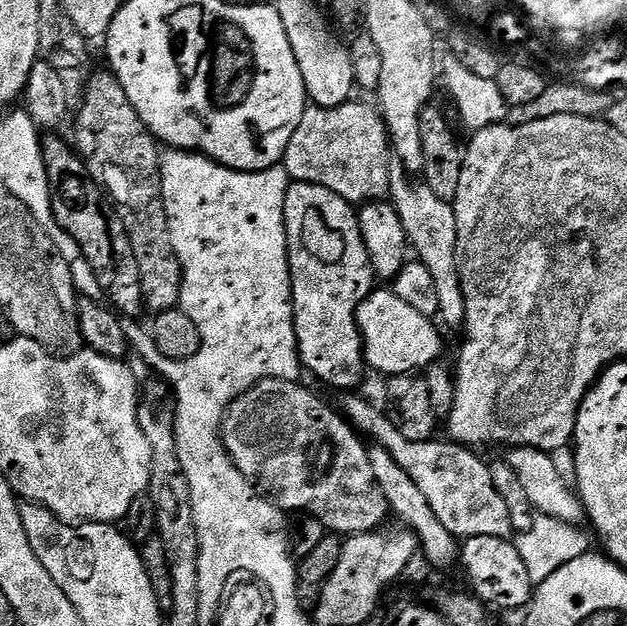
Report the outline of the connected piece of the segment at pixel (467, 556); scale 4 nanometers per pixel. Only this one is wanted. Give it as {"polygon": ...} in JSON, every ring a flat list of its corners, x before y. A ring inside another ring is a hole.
{"polygon":[[472,536,460,546,460,567,472,584,471,591,487,607,498,610,518,610,529,607,535,586,528,576,528,567,520,557,517,545,510,538,496,536]]}

